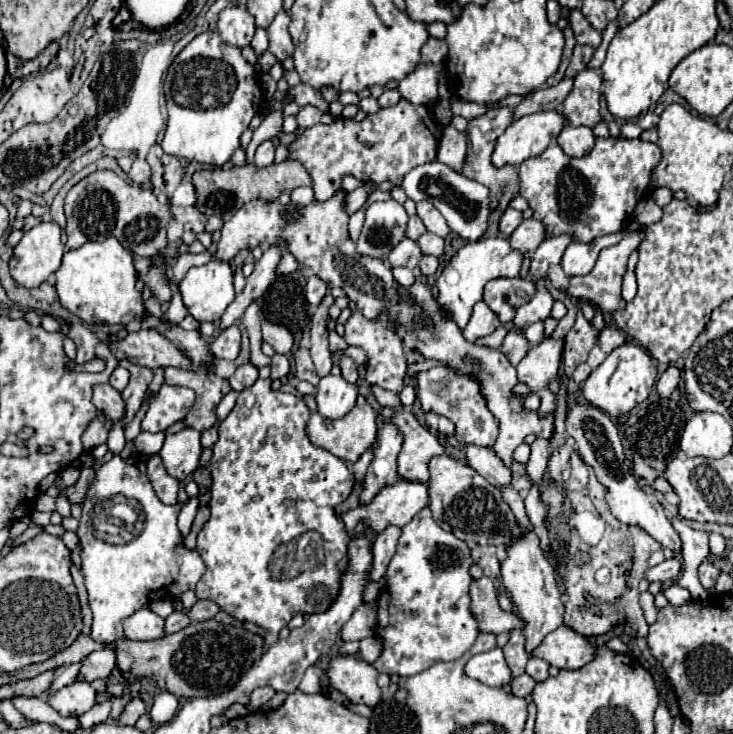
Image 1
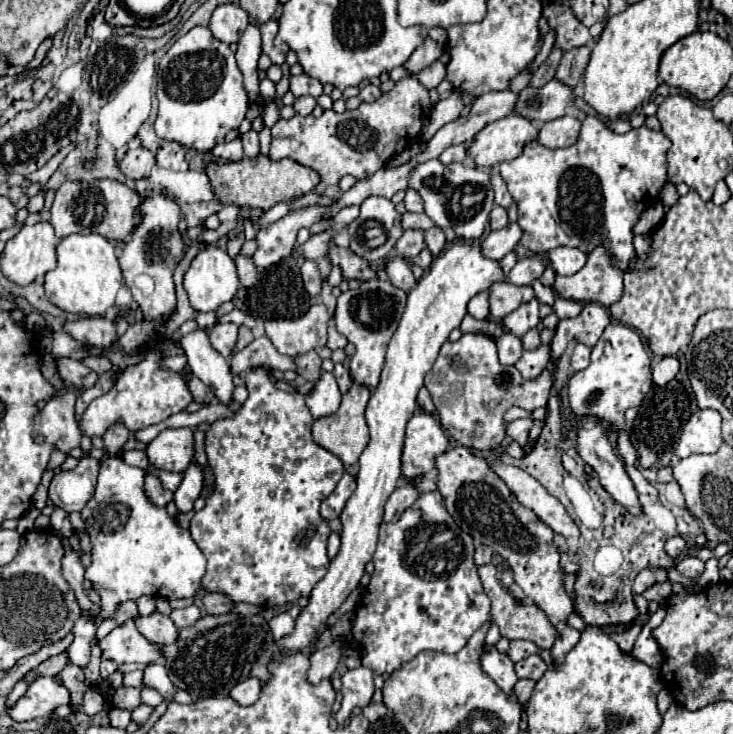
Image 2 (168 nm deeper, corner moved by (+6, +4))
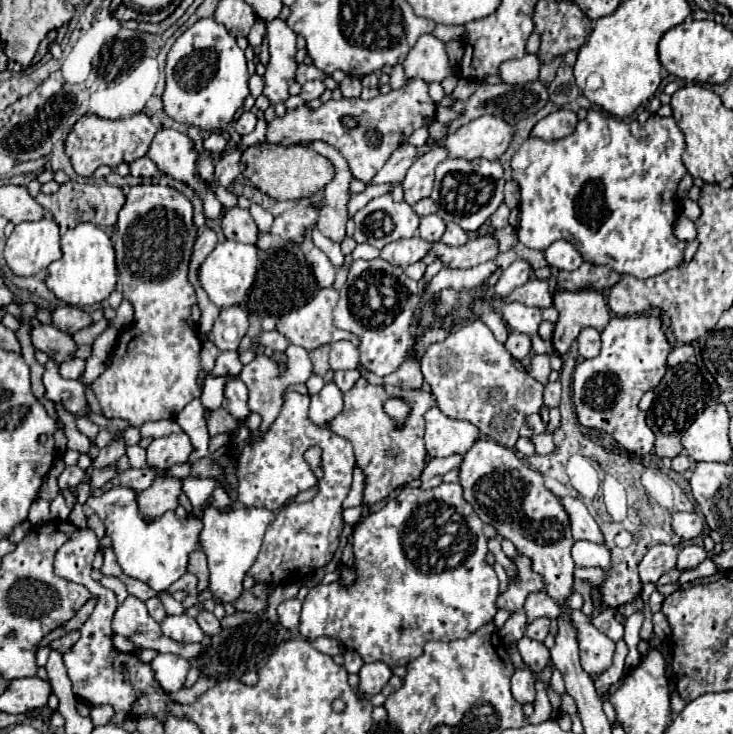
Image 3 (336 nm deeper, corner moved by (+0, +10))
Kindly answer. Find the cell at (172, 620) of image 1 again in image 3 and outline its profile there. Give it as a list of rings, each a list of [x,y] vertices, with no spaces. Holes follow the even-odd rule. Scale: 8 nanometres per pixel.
[[[201,612],[197,616],[197,624],[201,626],[201,630],[207,634],[207,636],[215,636],[221,632],[221,622],[211,614],[211,612]]]

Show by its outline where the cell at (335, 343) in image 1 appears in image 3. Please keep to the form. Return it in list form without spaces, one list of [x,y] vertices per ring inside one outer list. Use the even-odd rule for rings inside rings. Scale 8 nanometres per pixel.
[[[413,236],[413,238],[400,239],[397,242],[387,244],[381,250],[381,258],[385,258],[394,266],[405,268],[405,266],[421,260],[427,254],[427,248],[431,248],[429,242],[421,240],[419,236]]]

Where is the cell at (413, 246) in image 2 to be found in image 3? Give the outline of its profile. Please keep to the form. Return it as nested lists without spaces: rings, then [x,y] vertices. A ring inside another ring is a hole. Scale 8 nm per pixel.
[[[429,214],[425,218],[421,218],[421,226],[419,226],[419,236],[427,242],[435,242],[441,240],[445,232],[445,222],[437,216],[437,214]]]

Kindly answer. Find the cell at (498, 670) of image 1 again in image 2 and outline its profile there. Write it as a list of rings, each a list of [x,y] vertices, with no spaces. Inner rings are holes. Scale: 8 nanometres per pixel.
[[[485,646],[479,664],[483,672],[505,692],[509,694],[513,690],[513,684],[517,682],[517,674],[513,670],[513,662],[507,658],[507,654],[501,654],[495,646]]]

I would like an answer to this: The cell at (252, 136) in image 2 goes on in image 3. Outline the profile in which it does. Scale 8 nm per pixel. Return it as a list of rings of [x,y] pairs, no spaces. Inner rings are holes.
[[[243,112],[243,114],[237,118],[237,122],[235,122],[235,130],[237,130],[239,134],[249,134],[249,132],[253,132],[255,124],[257,124],[255,114],[253,114],[253,112]]]

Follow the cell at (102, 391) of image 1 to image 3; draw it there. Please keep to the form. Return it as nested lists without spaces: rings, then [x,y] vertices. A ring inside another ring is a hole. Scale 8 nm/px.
[[[37,318],[29,320],[31,326],[31,342],[35,346],[35,350],[41,350],[49,356],[53,356],[57,362],[69,360],[71,354],[75,352],[75,342],[71,340],[71,336],[67,336],[65,332],[59,332],[55,326],[51,324],[41,324]]]

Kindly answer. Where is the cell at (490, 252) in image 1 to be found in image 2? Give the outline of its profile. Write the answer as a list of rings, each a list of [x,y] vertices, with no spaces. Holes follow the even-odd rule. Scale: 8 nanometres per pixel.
[[[455,240],[447,246],[445,252],[441,252],[433,260],[429,274],[425,274],[409,292],[403,318],[389,342],[381,382],[373,390],[367,404],[367,426],[371,440],[359,458],[357,488],[341,512],[343,530],[339,552],[331,560],[325,578],[313,588],[309,604],[301,610],[299,618],[295,620],[295,630],[275,644],[271,662],[281,662],[285,654],[307,652],[317,642],[317,636],[325,630],[329,616],[335,614],[347,600],[347,596],[359,586],[359,580],[365,574],[365,564],[371,562],[377,546],[385,502],[393,494],[401,478],[401,450],[405,438],[405,424],[413,416],[413,410],[417,406],[417,392],[423,386],[423,378],[431,370],[439,354],[439,348],[447,340],[451,330],[459,328],[463,316],[467,314],[469,300],[501,278],[503,278],[501,264],[497,260],[483,256],[479,244],[465,244],[463,240]]]

